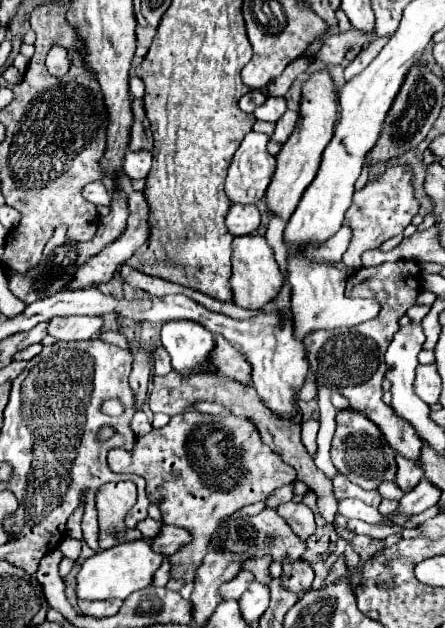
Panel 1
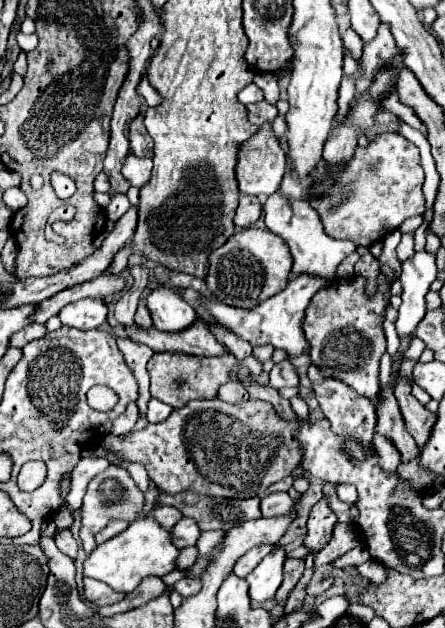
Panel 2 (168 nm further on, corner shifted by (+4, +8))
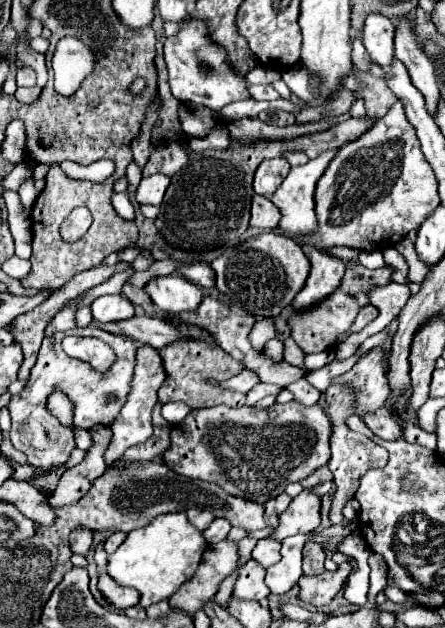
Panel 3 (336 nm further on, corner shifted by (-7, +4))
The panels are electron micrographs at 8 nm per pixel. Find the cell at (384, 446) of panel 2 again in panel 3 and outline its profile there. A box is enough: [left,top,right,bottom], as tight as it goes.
[363,408,401,440]

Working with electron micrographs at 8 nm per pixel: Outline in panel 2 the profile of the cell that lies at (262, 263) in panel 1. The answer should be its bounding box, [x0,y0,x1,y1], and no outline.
[206,228,292,308]

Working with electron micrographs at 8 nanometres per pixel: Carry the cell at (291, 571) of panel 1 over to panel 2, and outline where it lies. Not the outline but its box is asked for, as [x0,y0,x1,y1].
[304,500,336,554]

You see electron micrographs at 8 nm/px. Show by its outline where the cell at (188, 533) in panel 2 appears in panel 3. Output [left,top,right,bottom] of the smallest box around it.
[203,518,231,546]

